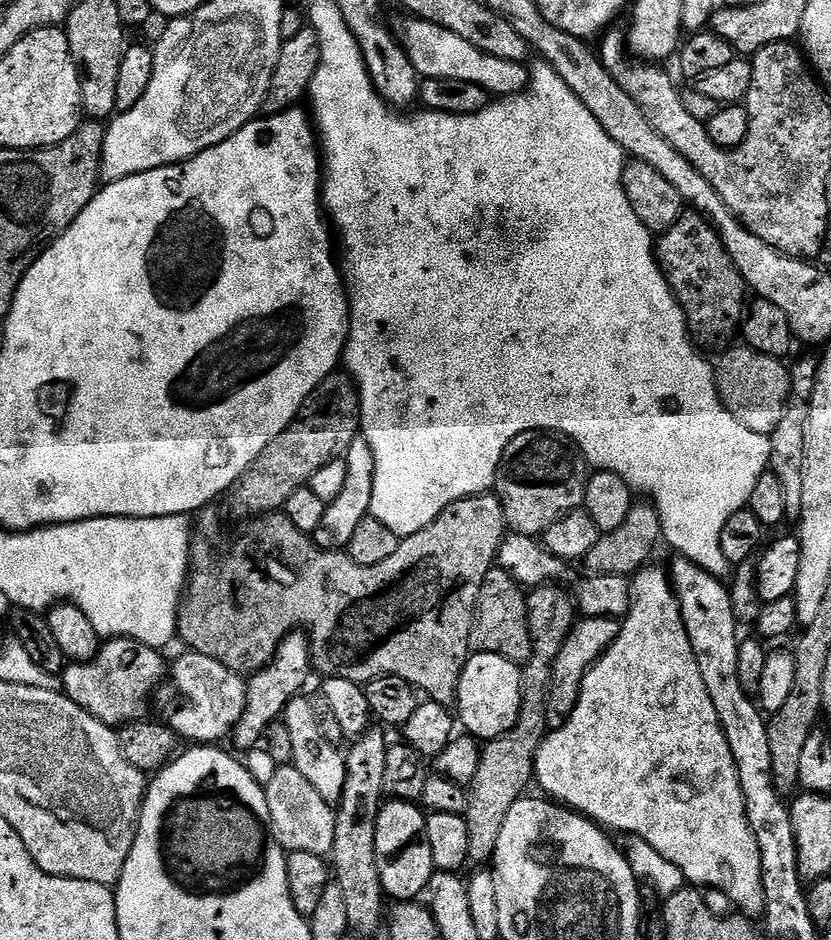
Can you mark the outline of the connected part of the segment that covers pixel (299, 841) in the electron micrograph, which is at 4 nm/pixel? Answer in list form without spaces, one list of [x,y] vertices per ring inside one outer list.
[[[295,766],[277,767],[274,778],[264,786],[266,806],[270,806],[270,822],[272,823],[272,836],[283,846],[285,853],[305,852],[327,857],[334,846],[334,832],[336,813],[333,805],[328,804],[302,778],[302,774]]]

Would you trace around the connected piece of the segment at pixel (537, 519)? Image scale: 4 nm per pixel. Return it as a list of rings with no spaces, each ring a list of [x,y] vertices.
[[[555,432],[518,434],[496,471],[494,495],[500,499],[505,525],[517,536],[543,537],[554,522],[583,505],[589,477],[589,465],[571,440]]]

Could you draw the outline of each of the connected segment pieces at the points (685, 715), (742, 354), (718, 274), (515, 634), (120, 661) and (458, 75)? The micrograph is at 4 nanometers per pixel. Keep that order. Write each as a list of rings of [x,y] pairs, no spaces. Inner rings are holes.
[[[645,566],[640,569],[634,576],[634,579],[631,581],[632,585],[632,605],[628,611],[627,616],[623,617],[620,633],[618,638],[614,638],[614,642],[610,646],[610,650],[606,650],[606,654],[602,654],[602,658],[598,663],[596,663],[593,668],[589,670],[586,674],[586,678],[582,682],[580,687],[580,697],[578,702],[574,706],[574,710],[570,715],[568,715],[567,720],[564,721],[561,728],[549,731],[548,735],[544,737],[542,746],[538,750],[536,755],[536,774],[534,777],[535,783],[538,785],[540,783],[540,788],[547,794],[553,801],[559,802],[563,807],[579,814],[582,816],[587,816],[589,820],[595,822],[597,825],[603,826],[605,829],[611,830],[613,833],[624,832],[628,836],[637,836],[642,838],[646,842],[650,842],[650,846],[654,846],[654,850],[658,850],[658,854],[662,854],[662,858],[670,858],[670,862],[674,862],[674,866],[678,866],[678,870],[682,870],[685,881],[689,885],[699,886],[701,889],[707,890],[713,888],[714,890],[722,890],[722,894],[726,894],[732,900],[733,905],[743,915],[749,918],[760,918],[764,915],[764,887],[762,886],[762,858],[760,857],[760,851],[758,850],[758,842],[754,838],[754,834],[750,830],[748,825],[748,819],[744,813],[744,795],[742,794],[742,786],[738,782],[738,770],[736,769],[736,763],[734,758],[730,754],[730,746],[726,742],[726,734],[722,730],[720,725],[720,719],[718,718],[718,710],[714,710],[714,702],[710,698],[710,694],[706,690],[706,682],[702,682],[702,670],[698,670],[698,662],[696,661],[696,655],[692,649],[692,643],[688,637],[687,630],[684,629],[684,618],[682,616],[682,610],[680,609],[680,602],[676,597],[676,591],[672,588],[672,581],[670,579],[669,573],[664,572],[660,568],[652,568],[653,566]]]
[[[732,346],[723,353],[720,365],[715,365],[716,389],[720,400],[750,430],[766,437],[784,423],[792,396],[792,378],[785,361],[775,356],[767,356],[747,346]],[[728,352],[728,353],[727,353]],[[789,400],[789,401],[788,401]]]
[[[685,210],[678,218],[678,222],[674,222],[674,226],[670,226],[670,230],[666,230],[659,237],[658,259],[660,267],[664,269],[664,277],[667,278],[668,285],[672,287],[672,293],[680,303],[685,318],[688,319],[688,334],[693,341],[704,350],[720,347],[723,349],[731,345],[735,341],[732,340],[735,336],[737,339],[738,329],[746,315],[746,303],[744,304],[746,285],[742,274],[738,274],[726,250],[723,238],[716,232],[716,227],[699,212]]]
[[[494,566],[482,582],[474,622],[470,626],[468,646],[473,653],[498,654],[502,658],[514,661],[518,666],[527,664],[529,658],[532,657],[528,598],[522,585],[504,568]]]
[[[113,636],[100,645],[93,660],[72,662],[62,673],[62,691],[82,710],[109,726],[134,724],[145,719],[148,699],[165,683],[166,660],[159,651],[125,636]]]
[[[423,22],[422,30],[424,30],[423,79],[454,78],[457,82],[474,82],[474,86],[482,86],[482,90],[486,90],[496,98],[519,96],[529,87],[530,72],[524,64],[510,62],[506,58],[494,58],[494,54],[486,54],[482,50],[478,50],[478,46],[466,42],[466,38],[458,38],[458,34],[454,34],[454,30],[446,30],[446,26],[438,26],[434,22]]]

